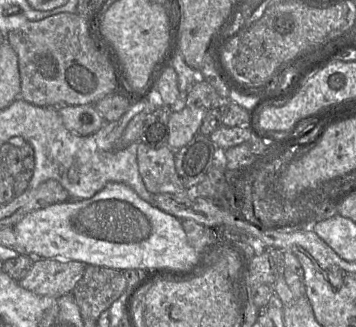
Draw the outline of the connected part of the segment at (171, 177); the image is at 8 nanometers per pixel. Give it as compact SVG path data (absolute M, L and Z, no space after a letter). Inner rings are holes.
M138 141L137 163L144 185L151 194L192 192L185 188L177 174L174 151L168 145L150 148Z

